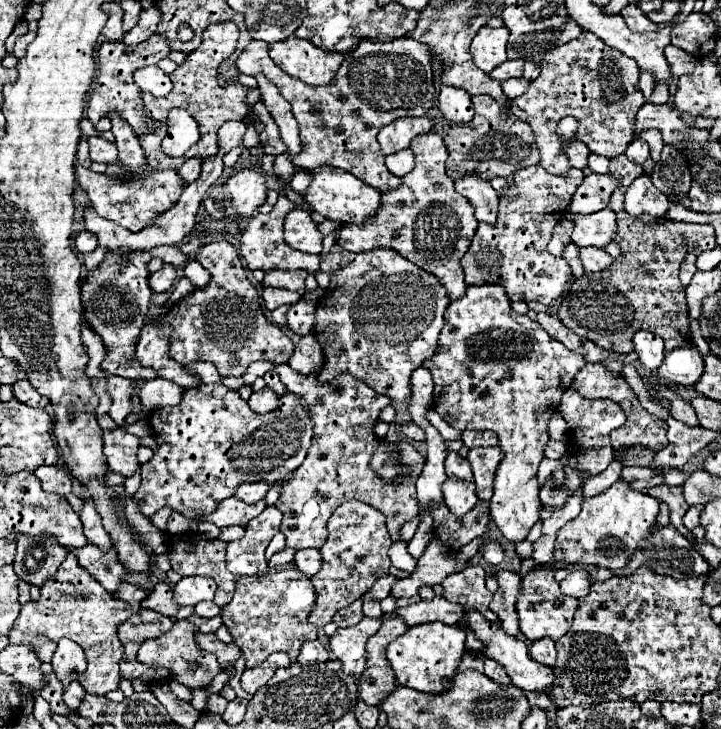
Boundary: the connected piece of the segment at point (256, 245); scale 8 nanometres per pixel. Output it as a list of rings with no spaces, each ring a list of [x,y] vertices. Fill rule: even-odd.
[[[285,189],[279,190],[279,198],[273,206],[272,211],[268,215],[256,215],[250,219],[250,225],[246,227],[240,239],[240,253],[247,261],[247,267],[252,271],[254,269],[264,269],[264,271],[272,271],[272,269],[306,269],[308,273],[318,271],[318,255],[304,253],[290,247],[284,240],[284,218],[286,215],[298,206],[291,202],[286,196]]]

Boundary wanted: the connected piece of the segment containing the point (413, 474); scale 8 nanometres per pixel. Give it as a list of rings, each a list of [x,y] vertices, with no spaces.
[[[288,363],[274,365],[274,371],[280,375],[280,381],[300,397],[308,417],[314,421],[314,437],[308,449],[304,463],[292,473],[292,479],[286,481],[276,507],[282,511],[280,531],[286,535],[286,547],[306,549],[324,545],[326,541],[326,523],[334,509],[348,499],[358,499],[374,509],[382,511],[388,523],[390,537],[396,539],[400,527],[418,515],[416,501],[416,479],[424,467],[424,461],[406,463],[410,473],[398,477],[398,483],[384,481],[372,467],[370,459],[382,441],[374,435],[372,427],[384,407],[390,405],[388,397],[378,395],[374,389],[368,389],[356,377],[336,377],[332,383],[318,385],[316,375],[300,375]]]

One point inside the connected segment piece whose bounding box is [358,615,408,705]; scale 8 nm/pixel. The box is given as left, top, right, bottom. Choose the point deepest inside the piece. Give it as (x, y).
(376, 682)

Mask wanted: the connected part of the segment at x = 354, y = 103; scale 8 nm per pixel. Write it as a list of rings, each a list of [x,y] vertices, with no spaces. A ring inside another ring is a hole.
[[[402,37],[388,43],[378,41],[360,41],[360,45],[348,53],[342,61],[340,69],[336,71],[332,83],[326,87],[310,87],[302,83],[300,79],[294,79],[286,75],[280,67],[274,65],[274,61],[268,57],[268,43],[264,41],[252,41],[238,57],[236,67],[242,73],[264,73],[280,91],[280,95],[292,105],[292,113],[300,125],[300,139],[304,141],[304,149],[300,157],[296,157],[294,165],[300,165],[304,169],[320,169],[320,167],[338,167],[342,171],[348,171],[356,175],[366,185],[372,185],[380,191],[390,191],[400,187],[400,177],[390,173],[384,165],[384,155],[380,153],[380,145],[376,141],[378,131],[400,117],[424,117],[434,107],[436,89],[432,87],[432,49],[424,43],[414,41],[412,37]]]

